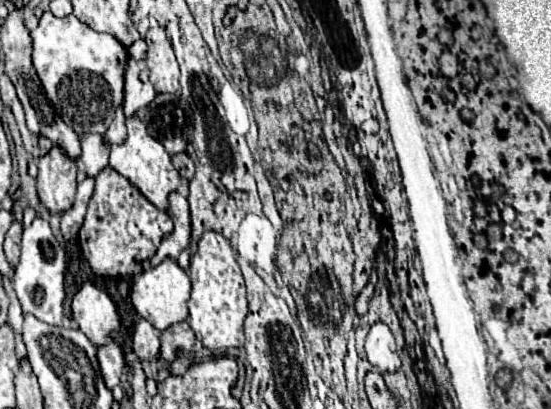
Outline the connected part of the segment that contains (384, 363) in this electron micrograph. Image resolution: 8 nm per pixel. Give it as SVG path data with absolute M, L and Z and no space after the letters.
M374 324L366 336L368 362L380 372L394 374L402 368L402 360L396 352L396 342L386 324Z

